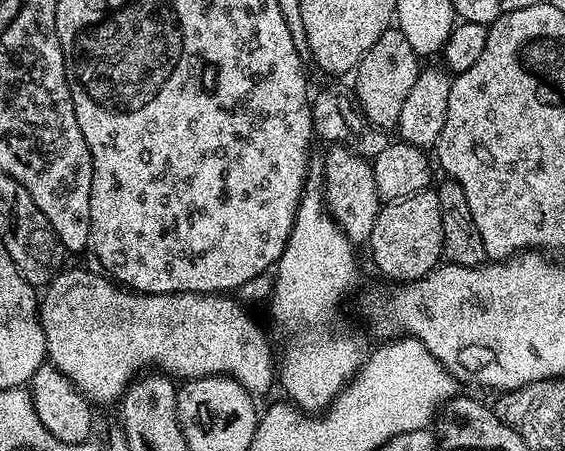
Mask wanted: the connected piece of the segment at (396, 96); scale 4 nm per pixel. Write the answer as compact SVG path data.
M398 26L387 28L353 73L353 95L363 117L375 128L394 129L401 118L405 97L409 90L413 90L413 82L417 82L420 71L421 58L415 53L413 46L409 46L405 34L401 34Z

